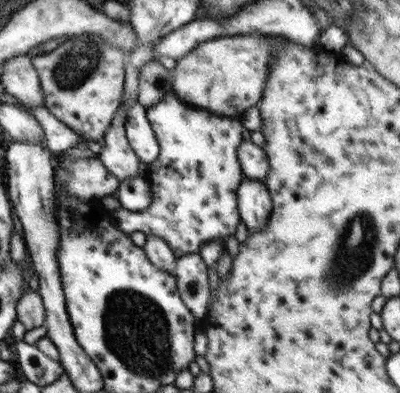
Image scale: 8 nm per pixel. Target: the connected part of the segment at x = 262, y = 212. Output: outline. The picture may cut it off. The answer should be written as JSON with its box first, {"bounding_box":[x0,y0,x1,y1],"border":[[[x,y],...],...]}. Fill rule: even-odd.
{"bounding_box":[237,178,272,233],"border":[[[244,178],[237,189],[238,210],[249,233],[260,232],[267,225],[272,212],[272,199],[261,180]]]}

